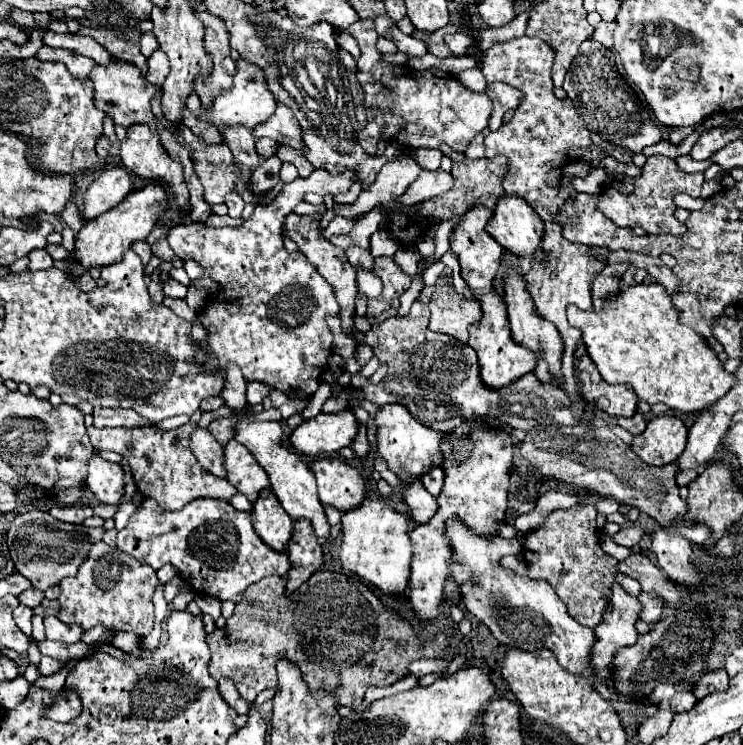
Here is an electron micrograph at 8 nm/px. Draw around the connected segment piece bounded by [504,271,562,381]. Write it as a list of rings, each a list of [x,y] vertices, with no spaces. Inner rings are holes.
[[[510,271],[504,281],[506,281],[506,285],[504,285],[504,299],[506,299],[506,305],[508,305],[510,331],[512,331],[514,339],[516,339],[520,345],[524,345],[524,347],[528,347],[528,349],[532,349],[532,351],[542,349],[542,351],[544,351],[544,359],[546,359],[546,363],[548,363],[548,367],[550,367],[550,373],[552,373],[558,381],[562,381],[562,371],[560,371],[562,339],[560,339],[554,323],[542,319],[542,317],[534,311],[534,307],[532,307],[534,303],[532,303],[532,299],[530,299],[530,293],[526,291],[526,281],[524,281],[520,275],[516,275],[514,271]]]

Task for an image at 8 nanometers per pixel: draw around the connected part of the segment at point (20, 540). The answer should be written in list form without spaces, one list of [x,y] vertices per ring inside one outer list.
[[[36,509],[16,515],[10,521],[6,541],[16,571],[22,573],[26,579],[30,579],[32,587],[46,591],[50,587],[60,585],[62,579],[74,577],[78,573],[78,567],[88,559],[88,551],[94,545],[94,541],[102,541],[104,531],[106,531],[104,527],[90,529],[90,527],[64,523],[54,519],[48,511]]]

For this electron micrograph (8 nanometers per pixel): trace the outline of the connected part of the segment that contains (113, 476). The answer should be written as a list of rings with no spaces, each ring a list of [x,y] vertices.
[[[94,453],[88,461],[86,485],[100,503],[116,505],[124,495],[124,471],[118,463],[110,463]]]

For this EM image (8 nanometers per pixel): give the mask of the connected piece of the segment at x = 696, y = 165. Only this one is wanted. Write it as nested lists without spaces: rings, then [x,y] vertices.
[[[684,155],[684,157],[678,157],[676,163],[678,163],[684,171],[694,173],[694,171],[706,171],[712,161],[710,161],[710,159],[706,159],[706,161],[694,161],[690,155]]]

